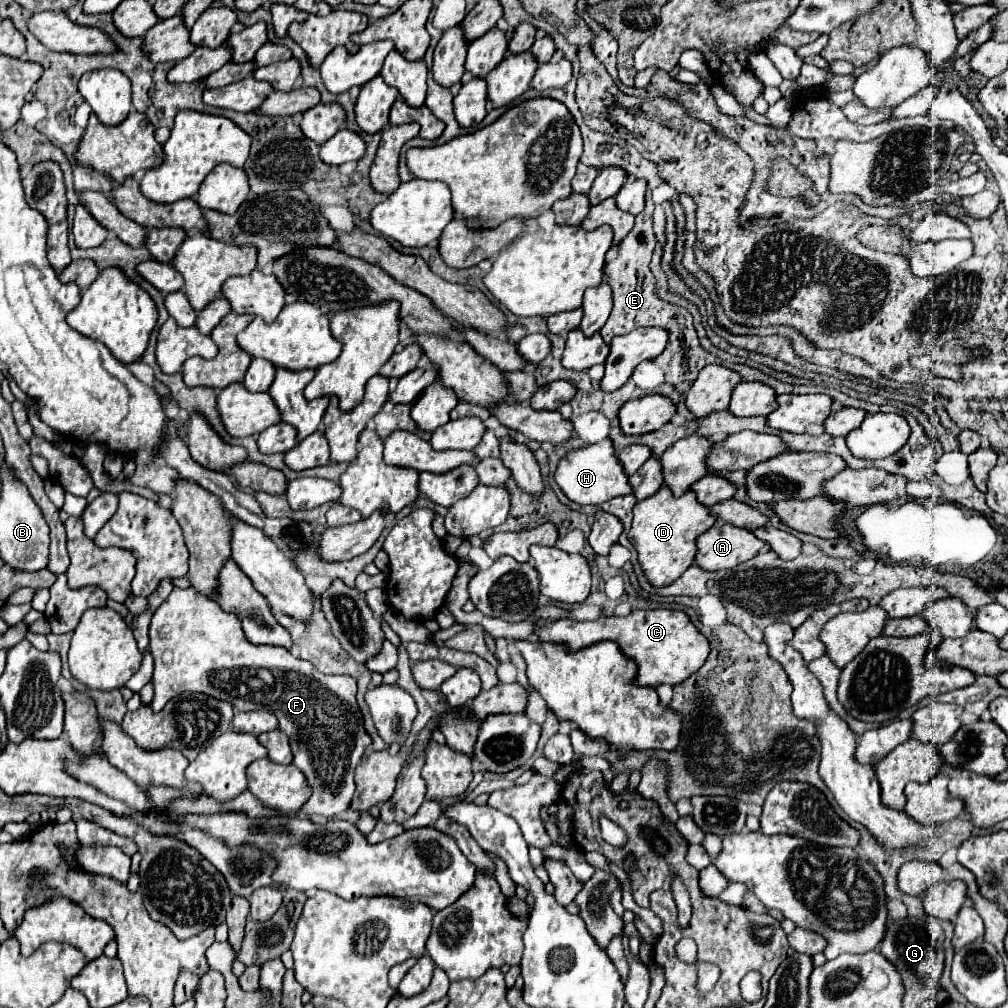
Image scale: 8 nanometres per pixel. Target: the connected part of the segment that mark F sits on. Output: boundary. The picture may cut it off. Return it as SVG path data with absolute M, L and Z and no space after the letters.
M174 588L168 600L154 612L150 622L150 652L154 656L154 712L162 710L170 698L186 690L226 700L244 712L270 710L278 718L280 730L290 738L294 766L304 772L308 786L312 788L312 796L300 812L306 816L322 814L332 818L334 814L350 808L354 794L354 770L358 762L362 762L368 746L372 746L372 738L364 728L364 718L356 704L356 680L352 676L328 676L318 672L312 662L294 658L282 646L256 646L248 642L234 614L224 612L212 598L194 594L190 588Z

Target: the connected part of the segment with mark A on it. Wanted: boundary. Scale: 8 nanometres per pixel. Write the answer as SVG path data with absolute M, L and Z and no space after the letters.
M716 522L710 530L698 536L696 564L704 570L726 570L754 558L766 542L754 538L754 532L734 528L726 522Z

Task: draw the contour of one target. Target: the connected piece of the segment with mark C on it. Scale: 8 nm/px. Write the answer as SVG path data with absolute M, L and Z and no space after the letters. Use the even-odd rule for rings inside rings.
M634 610L628 616L600 616L596 620L578 622L570 618L556 620L552 626L542 626L536 630L540 640L548 642L566 642L570 650L580 650L600 640L614 640L622 648L622 652L636 660L638 664L638 684L642 686L660 686L670 684L676 686L690 678L698 668L706 662L710 654L710 642L706 636L698 632L698 628L690 622L686 612L678 610ZM552 634L572 634L572 636L552 636Z

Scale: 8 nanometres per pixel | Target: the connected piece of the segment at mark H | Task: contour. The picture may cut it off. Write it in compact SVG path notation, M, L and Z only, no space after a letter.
M610 438L566 454L556 470L556 484L572 502L578 504L602 504L610 498L630 494L628 478L630 476L626 474L626 470L622 470L622 464L618 462L614 450L614 442L610 442Z

